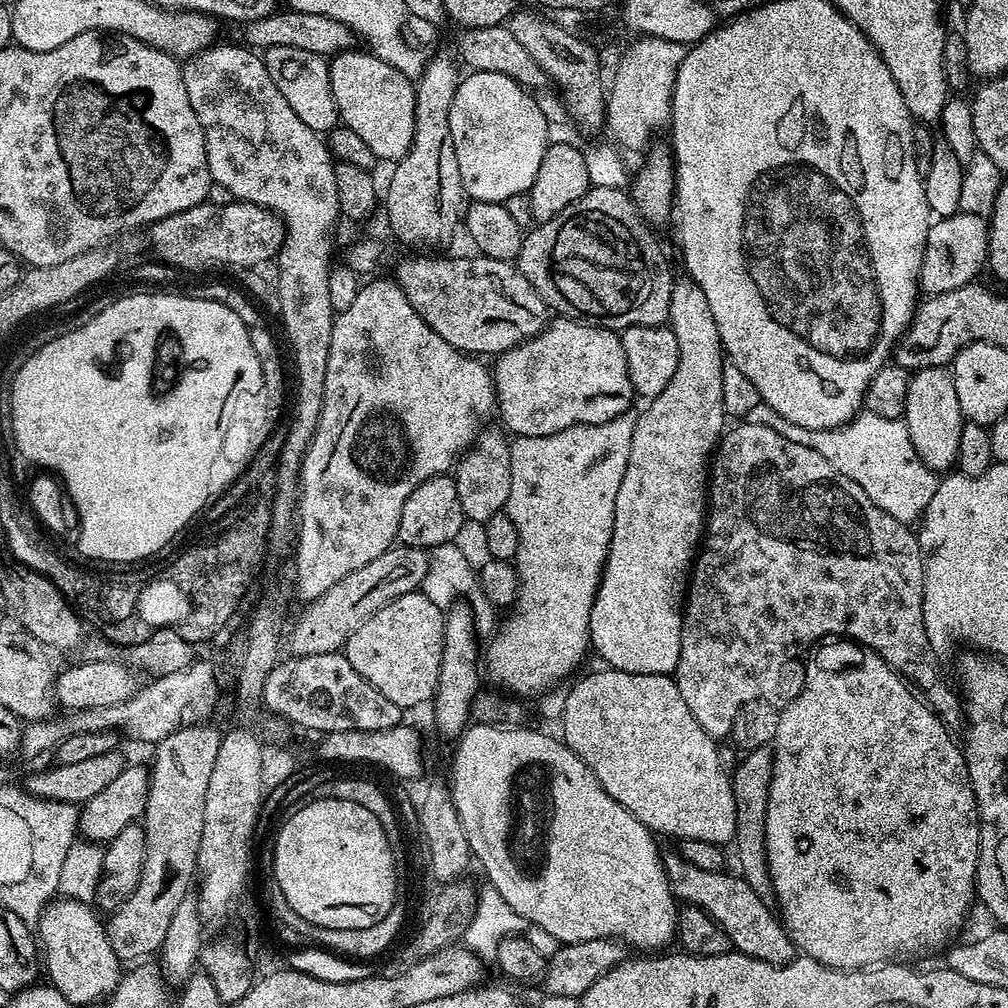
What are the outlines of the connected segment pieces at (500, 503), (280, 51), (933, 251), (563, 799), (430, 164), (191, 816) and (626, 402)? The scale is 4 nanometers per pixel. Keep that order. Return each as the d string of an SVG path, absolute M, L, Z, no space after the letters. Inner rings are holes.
M499 427L490 428L468 449L454 469L454 479L458 486L458 502L462 502L464 519L471 523L473 520L476 526L484 525L487 520L494 518L494 514L505 511L510 498L512 445L509 437Z
M294 46L266 48L262 55L266 70L270 70L270 78L274 78L274 86L278 86L282 98L286 98L294 114L298 114L298 118L302 118L310 130L321 134L331 133L340 124L340 115L334 102L334 90L330 90L329 61L318 54L310 54L310 50L298 50Z
M955 212L953 216L946 216L937 219L935 222L929 223L928 237L926 238L926 250L922 254L922 270L920 271L920 290L925 297L937 296L938 294L950 294L950 290L958 290L962 286L973 283L977 279L976 276L981 271L985 271L988 262L988 220L982 216L975 216L969 212Z
M473 723L471 727L465 731L464 735L459 737L456 748L456 757L452 760L452 780L450 779L450 791L452 793L452 801L458 810L458 818L462 822L462 826L466 830L466 838L468 845L472 851L475 863L480 863L484 867L487 883L494 886L496 896L502 901L503 905L508 908L511 913L521 915L522 918L528 920L529 925L537 924L542 926L542 930L552 934L561 945L573 944L574 942L582 942L583 940L593 940L594 938L602 938L603 940L619 940L625 945L631 946L633 944L636 948L660 948L656 950L664 950L668 943L673 943L676 940L676 914L678 911L677 897L672 894L672 887L668 885L668 876L664 872L664 862L662 859L662 852L656 849L657 837L645 826L642 822L638 822L638 818L634 818L634 814L630 814L622 807L614 798L610 798L610 794L606 794L604 787L598 782L598 778L594 778L594 774L586 766L586 762L582 762L582 758L578 758L578 754L574 754L568 749L567 744L563 739L552 736L547 736L544 732L535 732L532 726L525 726L523 728L500 728L497 724L477 724Z
M433 55L424 72L415 81L414 142L410 150L395 161L392 177L388 180L388 197L383 197L382 208L388 211L388 224L392 232L404 244L417 244L420 248L440 248L456 236L466 210L464 183L458 170L458 154L454 154L454 138L450 138L450 106L454 106L454 94L462 79L456 69L457 61L448 56Z
M193 722L181 726L178 730L174 730L174 734L170 734L165 740L160 741L155 745L154 752L156 757L150 763L150 771L148 773L148 797L146 798L146 806L144 807L144 814L142 823L144 826L144 833L146 834L146 858L142 866L142 878L138 878L138 886L134 890L134 894L130 894L130 898L126 898L126 902L122 906L116 908L111 915L107 917L106 927L108 929L108 937L110 938L110 946L114 946L114 954L121 962L128 962L128 960L136 960L132 962L140 962L145 958L152 958L160 951L160 947L166 942L166 930L170 930L170 921L174 919L174 910L178 910L178 905L182 903L182 898L186 898L190 894L191 886L194 884L194 877L197 875L197 862L199 854L199 843L202 842L202 826L203 815L205 813L206 790L210 781L210 772L214 767L215 758L218 757L218 748L221 739L221 729L216 729L214 725L209 722Z
M556 318L541 335L495 362L498 412L504 415L503 427L512 434L549 436L575 424L610 422L633 407L630 370L626 370L620 337L611 328Z

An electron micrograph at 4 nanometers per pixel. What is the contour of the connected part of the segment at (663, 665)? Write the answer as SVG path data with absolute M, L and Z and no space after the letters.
M677 283L670 294L670 314L668 324L674 338L678 338L678 370L674 378L670 378L670 386L658 394L658 398L647 401L644 413L636 416L634 438L630 442L630 462L626 462L626 474L622 478L622 486L618 486L618 498L614 506L614 526L608 547L608 558L604 561L604 575L600 577L600 588L594 598L594 606L590 610L590 634L588 635L591 647L597 652L608 668L617 668L619 672L633 672L634 674L650 674L662 676L675 673L678 658L682 650L682 622L684 621L684 606L686 593L692 575L692 566L702 544L702 537L706 527L706 509L708 507L708 484L710 481L710 461L720 443L721 436L726 431L724 424L723 368L726 363L724 343L720 341L718 326L714 326L714 314L710 314L710 305L706 303L706 294L691 283Z

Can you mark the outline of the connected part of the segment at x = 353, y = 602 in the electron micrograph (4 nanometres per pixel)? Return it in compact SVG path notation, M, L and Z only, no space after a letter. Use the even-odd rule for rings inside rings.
M387 548L378 554L378 558L374 558L374 562L366 562L366 566L354 570L354 574L346 574L342 582L334 582L326 594L307 601L292 628L292 637L286 640L287 647L288 644L292 647L291 655L298 657L341 651L350 634L354 634L354 630L359 630L365 622L370 622L382 606L390 606L394 598L402 598L402 594L410 594L423 585L428 557L429 553L423 548Z

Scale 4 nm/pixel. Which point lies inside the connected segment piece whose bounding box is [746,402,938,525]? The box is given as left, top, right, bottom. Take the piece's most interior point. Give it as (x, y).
(877, 453)

